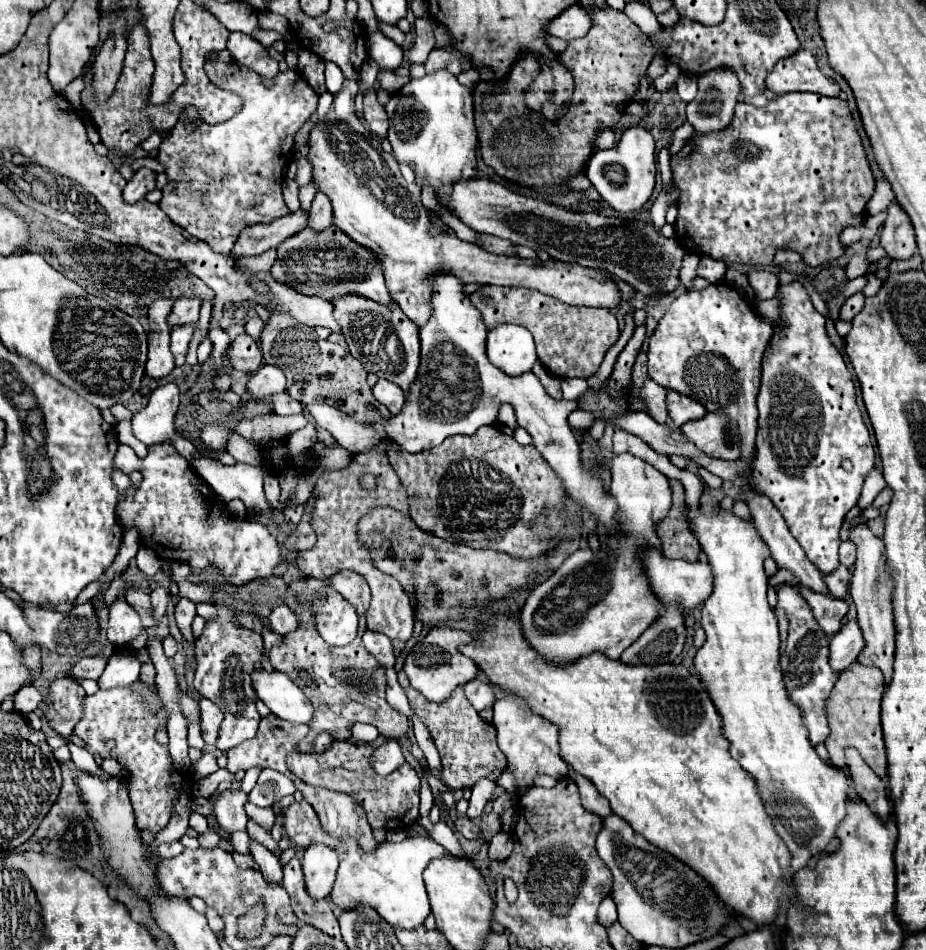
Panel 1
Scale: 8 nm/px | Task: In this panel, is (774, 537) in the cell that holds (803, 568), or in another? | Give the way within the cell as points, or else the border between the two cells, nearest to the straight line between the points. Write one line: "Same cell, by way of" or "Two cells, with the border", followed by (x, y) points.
Same cell, by way of (799, 568)

